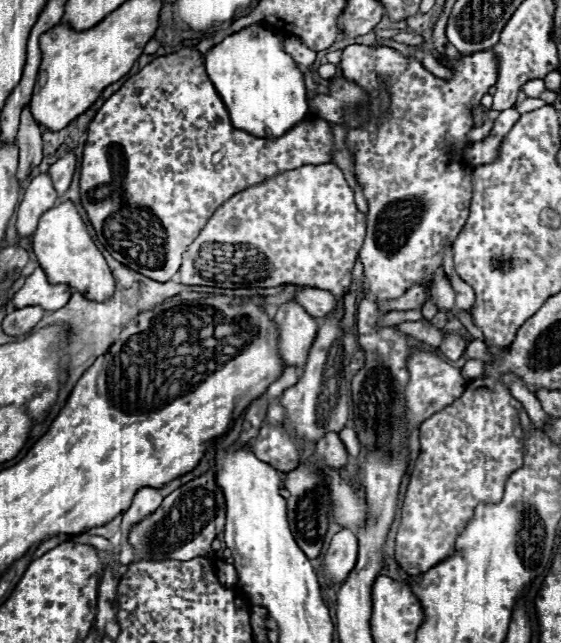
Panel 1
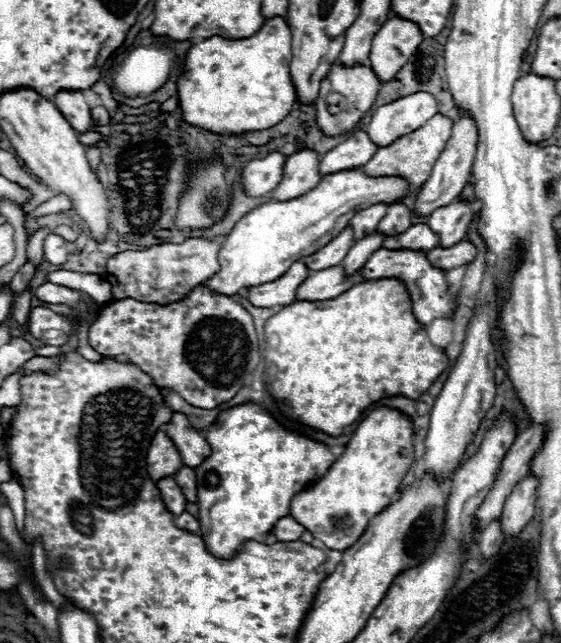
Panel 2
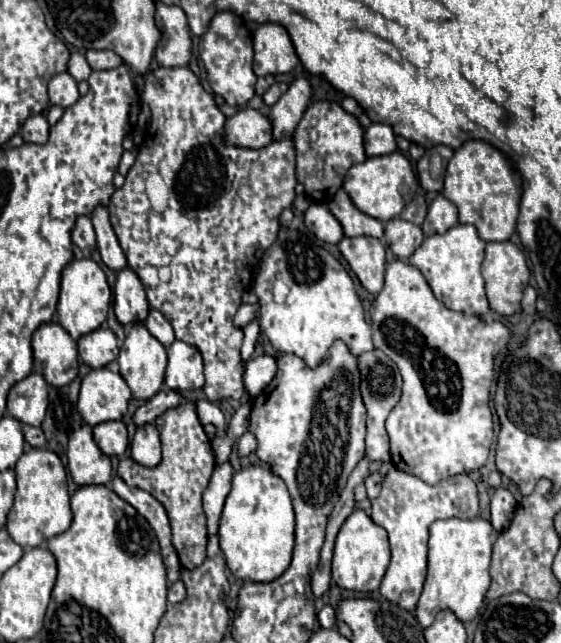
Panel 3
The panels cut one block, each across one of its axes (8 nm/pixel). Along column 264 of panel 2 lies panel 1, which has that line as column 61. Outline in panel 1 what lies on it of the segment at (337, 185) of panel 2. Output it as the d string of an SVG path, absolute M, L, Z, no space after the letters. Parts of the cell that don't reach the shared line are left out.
M62 202L60 206L54 206L46 210L40 216L38 228L34 232L34 254L44 268L50 282L66 282L74 286L76 292L86 294L86 298L102 302L114 294L114 278L112 272L102 256L102 252L96 248L92 236L88 234L88 228L78 214L74 202Z

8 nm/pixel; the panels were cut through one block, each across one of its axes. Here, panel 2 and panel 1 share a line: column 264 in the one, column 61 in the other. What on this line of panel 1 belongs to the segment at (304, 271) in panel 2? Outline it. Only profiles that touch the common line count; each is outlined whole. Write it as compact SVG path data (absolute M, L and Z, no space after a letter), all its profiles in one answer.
M36 268L30 274L20 290L14 292L12 304L16 308L22 306L42 306L44 310L58 310L66 306L72 296L72 288L68 284L50 284L44 270Z

